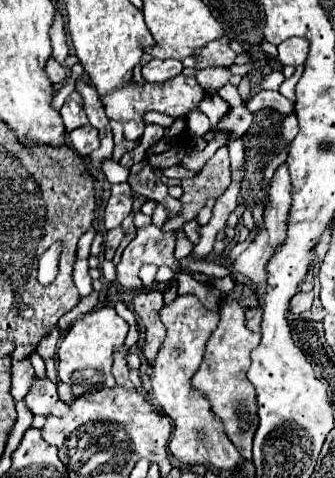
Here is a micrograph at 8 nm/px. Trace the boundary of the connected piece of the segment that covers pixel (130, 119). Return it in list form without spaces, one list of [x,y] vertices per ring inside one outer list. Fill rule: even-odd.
[[[175,76],[169,82],[161,82],[161,84],[147,84],[147,82],[137,84],[137,82],[133,82],[133,86],[123,86],[121,90],[115,90],[113,94],[105,94],[105,98],[99,98],[99,100],[105,108],[105,116],[109,120],[121,122],[125,138],[137,140],[143,135],[143,115],[149,110],[165,112],[171,118],[183,118],[185,120],[187,114],[191,110],[195,110],[203,98],[205,98],[205,90],[195,80],[195,76]]]

